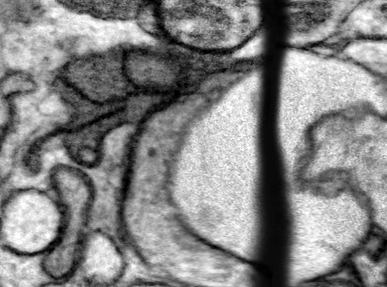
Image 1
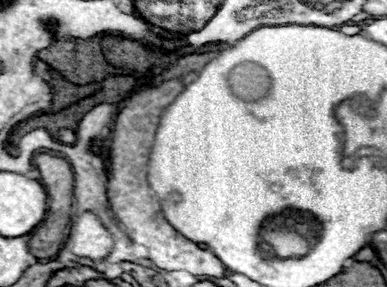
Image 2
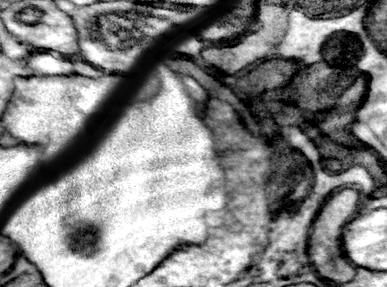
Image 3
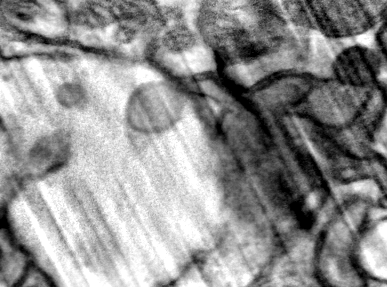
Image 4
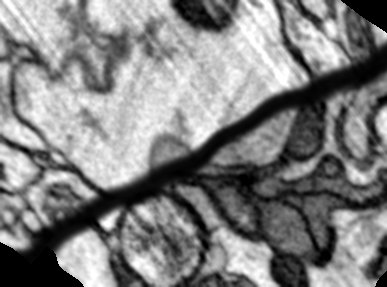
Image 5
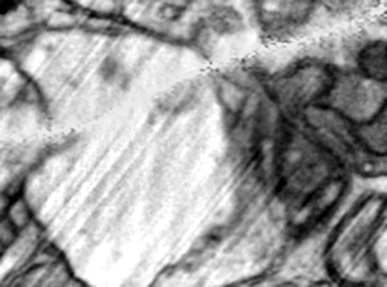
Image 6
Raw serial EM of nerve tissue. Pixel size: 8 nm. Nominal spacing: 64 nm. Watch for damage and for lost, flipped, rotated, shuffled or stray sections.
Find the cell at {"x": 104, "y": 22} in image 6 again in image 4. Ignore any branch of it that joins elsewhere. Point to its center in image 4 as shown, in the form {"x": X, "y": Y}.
{"x": 45, "y": 49}

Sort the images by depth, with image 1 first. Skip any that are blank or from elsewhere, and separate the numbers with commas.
1, 2, 5, 3, 4, 6

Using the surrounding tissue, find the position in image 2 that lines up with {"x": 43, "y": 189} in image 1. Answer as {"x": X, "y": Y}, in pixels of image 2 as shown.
{"x": 26, "y": 171}

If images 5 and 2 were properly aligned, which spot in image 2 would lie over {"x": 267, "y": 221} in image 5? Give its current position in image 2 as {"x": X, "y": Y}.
{"x": 94, "y": 60}

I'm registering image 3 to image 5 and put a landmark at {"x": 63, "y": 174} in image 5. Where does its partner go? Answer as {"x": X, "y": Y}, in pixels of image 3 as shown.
{"x": 93, "y": 58}

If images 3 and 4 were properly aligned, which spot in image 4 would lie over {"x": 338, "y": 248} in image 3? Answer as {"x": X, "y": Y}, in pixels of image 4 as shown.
{"x": 348, "y": 259}

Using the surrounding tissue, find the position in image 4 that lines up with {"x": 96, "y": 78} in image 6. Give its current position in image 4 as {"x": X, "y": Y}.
{"x": 54, "y": 104}

